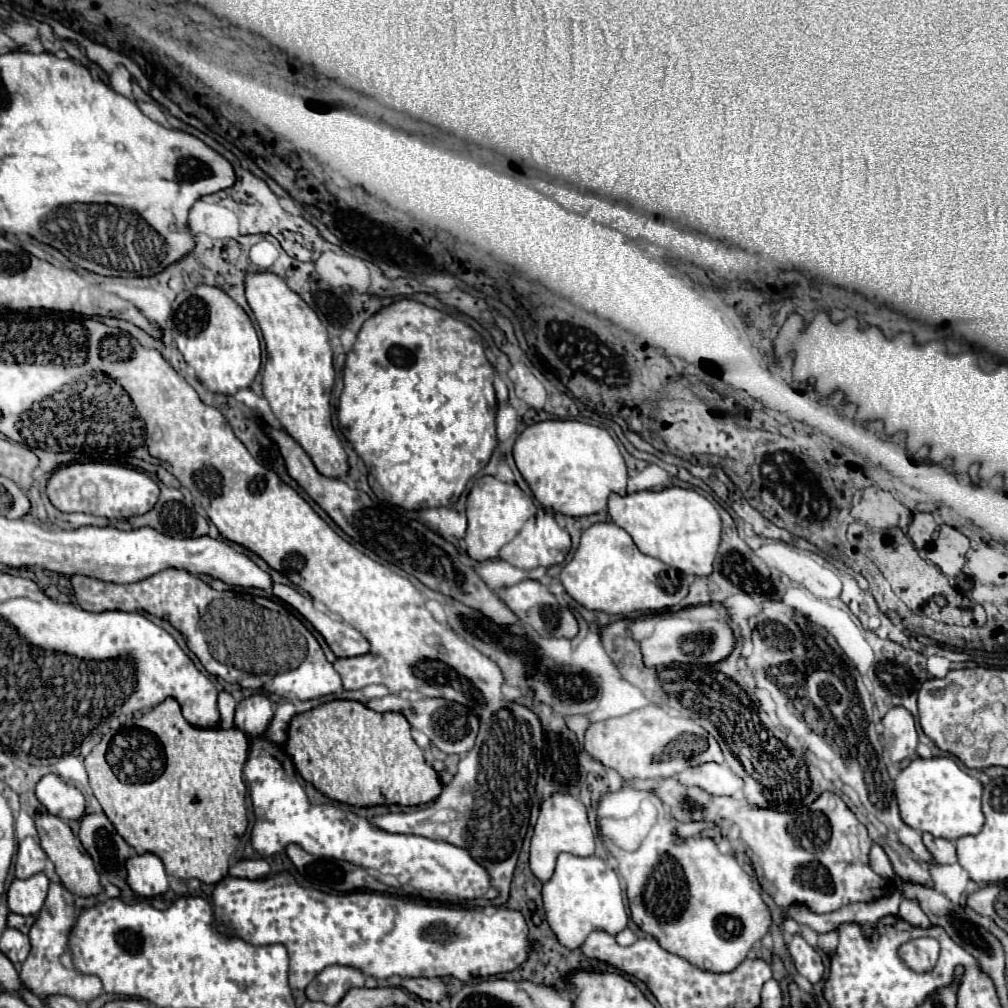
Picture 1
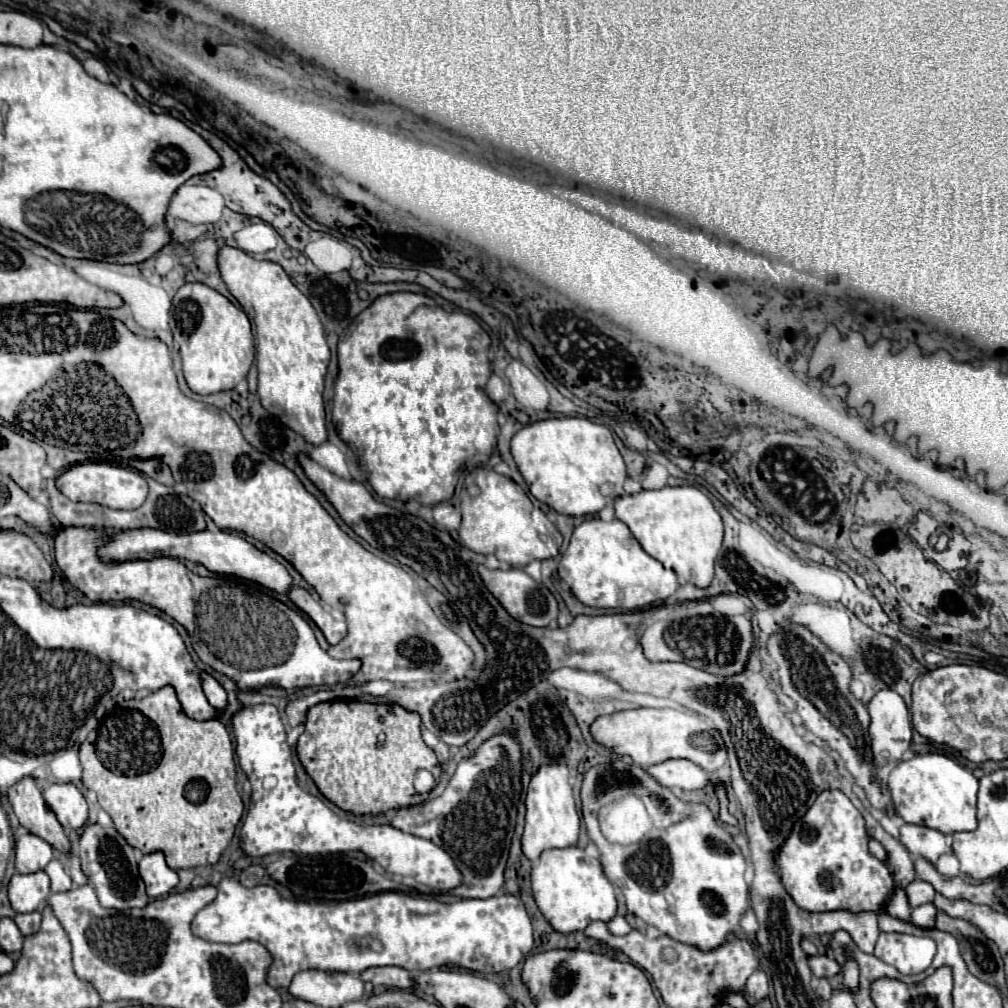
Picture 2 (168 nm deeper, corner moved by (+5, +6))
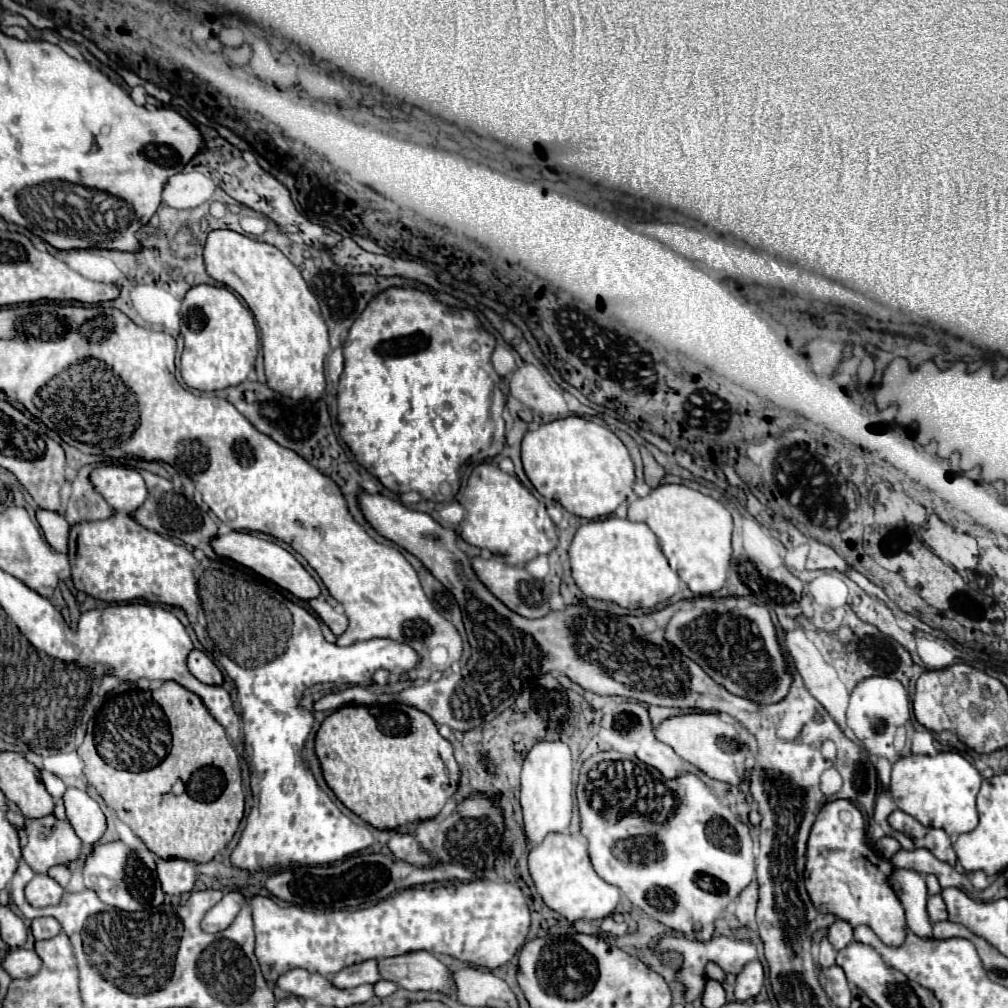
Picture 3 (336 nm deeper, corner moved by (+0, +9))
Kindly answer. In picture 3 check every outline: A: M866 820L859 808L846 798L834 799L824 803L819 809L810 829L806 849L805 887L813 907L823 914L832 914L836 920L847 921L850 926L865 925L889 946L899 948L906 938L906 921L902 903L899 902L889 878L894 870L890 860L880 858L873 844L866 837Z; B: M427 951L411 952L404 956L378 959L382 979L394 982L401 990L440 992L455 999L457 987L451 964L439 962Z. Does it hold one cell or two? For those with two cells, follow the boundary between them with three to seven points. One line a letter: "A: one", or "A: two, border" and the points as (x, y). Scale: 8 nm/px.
A: one
B: one

